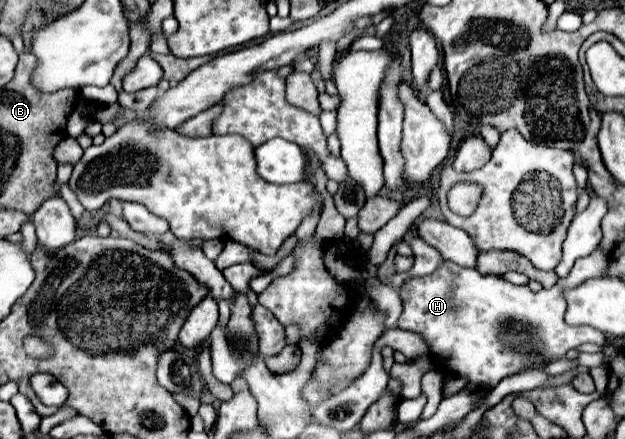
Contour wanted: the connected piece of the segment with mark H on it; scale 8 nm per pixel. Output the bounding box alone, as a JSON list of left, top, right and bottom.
[398,246,608,388]

